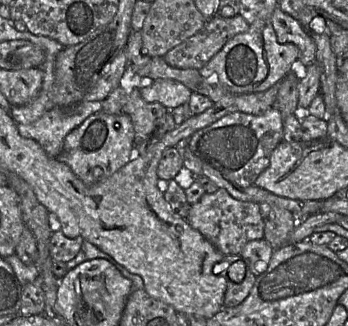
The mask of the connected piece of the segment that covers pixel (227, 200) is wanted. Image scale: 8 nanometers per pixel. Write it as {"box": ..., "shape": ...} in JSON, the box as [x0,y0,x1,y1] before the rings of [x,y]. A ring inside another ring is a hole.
{"box":[185,188,265,255],"shape":[[[225,188],[202,195],[198,202],[191,205],[185,220],[224,255],[241,254],[246,243],[264,238],[265,224],[259,204],[236,199]]]}

